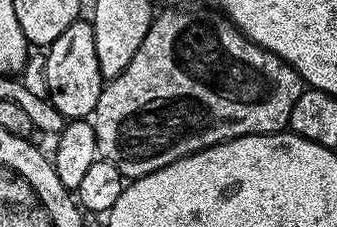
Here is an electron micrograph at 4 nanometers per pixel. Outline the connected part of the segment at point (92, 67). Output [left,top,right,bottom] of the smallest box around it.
[45,21,104,121]

